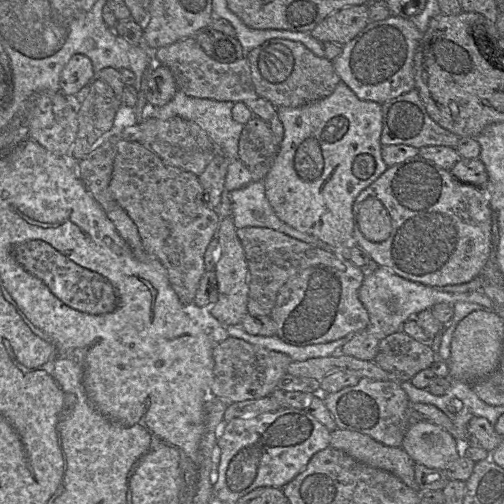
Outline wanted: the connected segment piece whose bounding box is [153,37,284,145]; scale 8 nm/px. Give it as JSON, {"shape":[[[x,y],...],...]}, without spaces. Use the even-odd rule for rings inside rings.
{"shape":[[[190,37],[155,50],[153,59],[156,64],[169,68],[177,89],[187,96],[216,101],[243,102],[254,116],[261,118],[269,125],[276,142],[281,144],[284,137],[284,127],[279,118],[278,109],[256,93],[249,62],[246,58],[231,63],[217,62],[204,52],[194,37]]]}

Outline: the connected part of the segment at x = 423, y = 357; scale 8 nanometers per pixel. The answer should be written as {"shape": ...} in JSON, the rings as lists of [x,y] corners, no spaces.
{"shape":[[[399,331],[380,340],[374,362],[393,374],[398,382],[406,382],[421,370],[431,367],[434,353],[431,346]]]}

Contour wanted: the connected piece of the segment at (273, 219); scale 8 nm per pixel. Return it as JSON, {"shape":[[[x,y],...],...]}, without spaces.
{"shape":[[[254,180],[240,189],[229,192],[229,195],[232,202],[231,216],[237,229],[270,228],[336,255],[335,247],[296,230],[278,218],[266,197],[263,181]]]}

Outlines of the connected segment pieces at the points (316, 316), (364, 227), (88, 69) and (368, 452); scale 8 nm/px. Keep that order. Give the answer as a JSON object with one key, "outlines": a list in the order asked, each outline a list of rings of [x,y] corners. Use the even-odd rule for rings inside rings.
{"outlines":[[[[335,257],[330,264],[319,264],[298,272],[280,288],[270,314],[277,336],[291,345],[306,346],[331,342],[367,329],[370,325],[369,315],[358,297],[363,279],[364,273],[360,267],[339,257]]],[[[369,197],[360,204],[358,223],[364,237],[375,243],[383,242],[391,233],[390,215],[375,197]]],[[[73,55],[61,72],[60,92],[75,95],[95,78],[91,60],[85,55]]],[[[336,428],[331,431],[329,446],[341,450],[355,460],[382,469],[400,478],[415,490],[415,462],[402,447],[389,447],[360,432]]]]}

